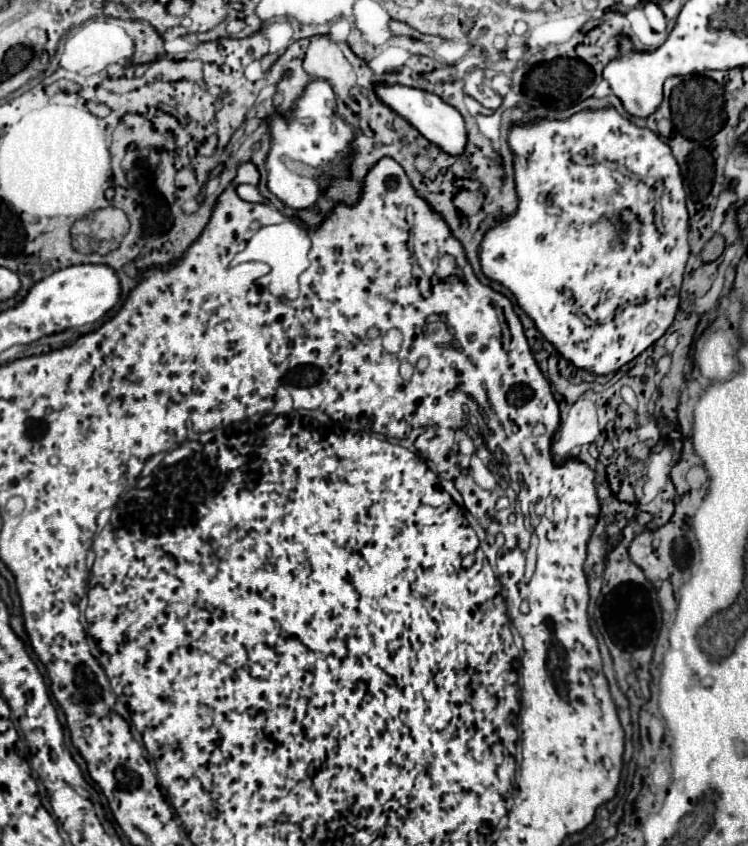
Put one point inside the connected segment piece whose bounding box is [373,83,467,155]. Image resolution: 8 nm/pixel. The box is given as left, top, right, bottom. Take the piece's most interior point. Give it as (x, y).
(442, 124)

